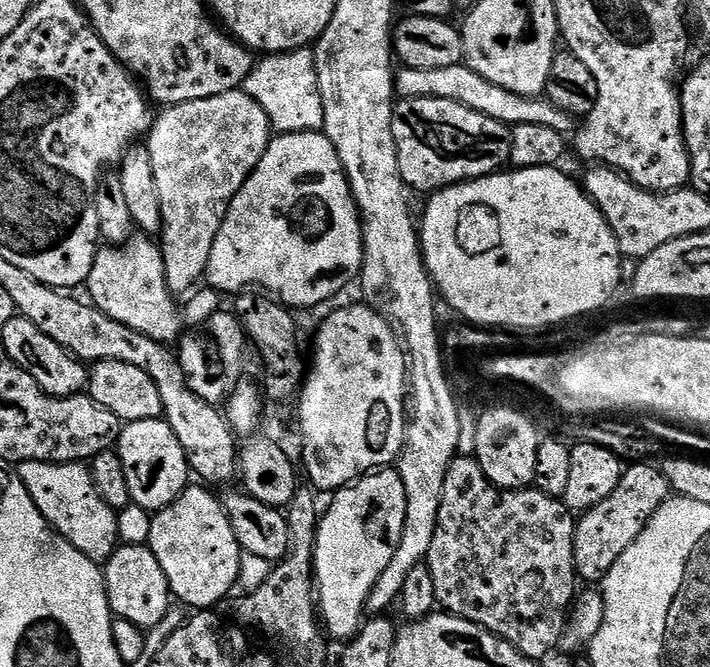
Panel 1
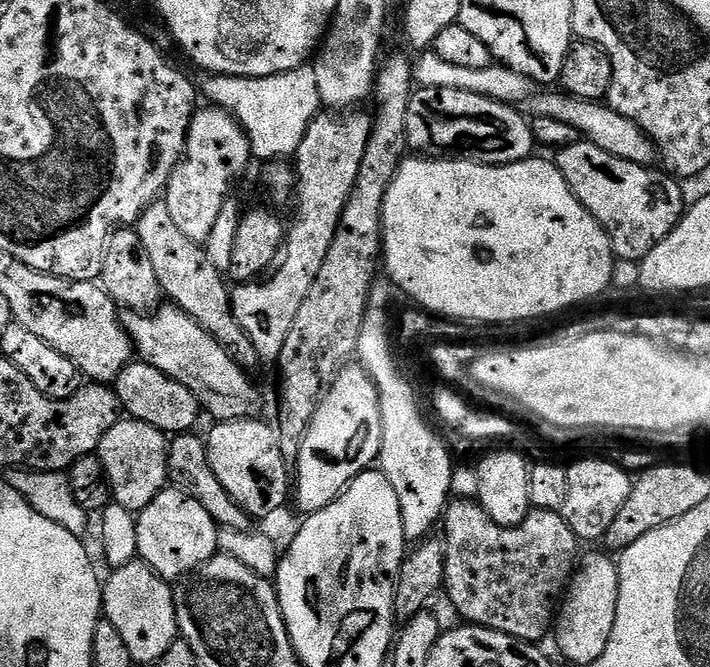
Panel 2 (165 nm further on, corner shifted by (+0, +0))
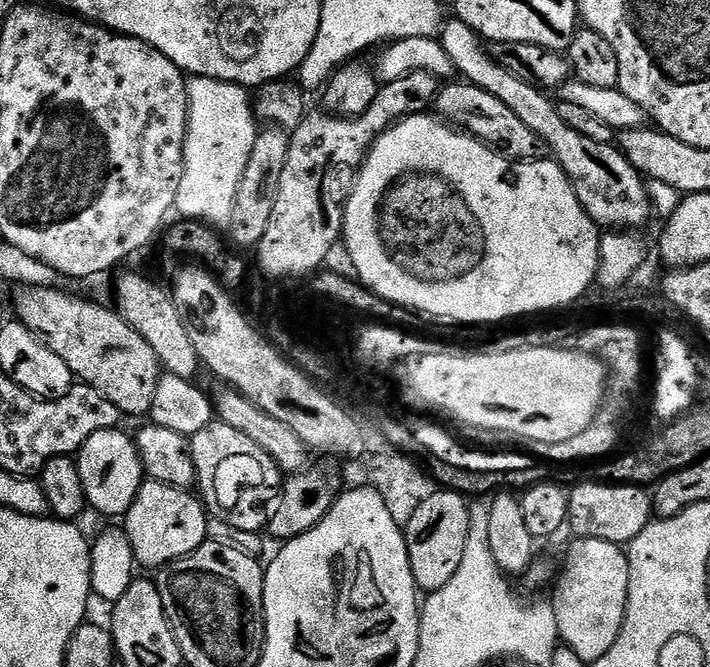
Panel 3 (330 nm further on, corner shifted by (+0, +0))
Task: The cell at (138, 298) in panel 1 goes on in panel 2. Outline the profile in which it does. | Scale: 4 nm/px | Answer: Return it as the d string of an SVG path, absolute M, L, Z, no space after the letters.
M168 302L157 307L151 314L125 311L122 323L132 339L135 355L143 363L154 366L154 370L162 370L162 374L174 378L174 382L182 382L182 386L186 386L186 390L190 390L190 394L198 398L201 409L207 415L209 412L213 416L211 418L213 421L246 420L257 415L256 407L260 404L260 396L256 393L255 386L248 381L249 373L236 364L234 358L230 358L228 351L206 329L198 326L198 322L190 318L190 314L186 314L175 304Z

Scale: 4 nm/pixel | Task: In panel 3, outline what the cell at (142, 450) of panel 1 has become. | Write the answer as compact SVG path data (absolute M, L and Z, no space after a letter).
M119 427L103 428L98 430L98 434L90 434L75 457L78 474L82 478L82 490L86 490L88 508L101 512L104 516L117 518L128 515L130 506L146 479L135 439L120 431Z

